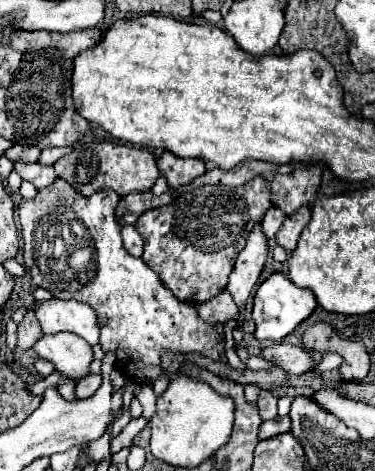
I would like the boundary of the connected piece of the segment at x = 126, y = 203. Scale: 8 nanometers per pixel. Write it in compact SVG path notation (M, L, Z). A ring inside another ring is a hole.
M151 192L123 196L121 202L119 202L119 208L117 208L117 220L119 220L121 226L125 226L125 224L131 224L133 226L143 212L147 212L151 208L159 208L163 204L169 204L173 198L175 198L175 194L153 196Z

